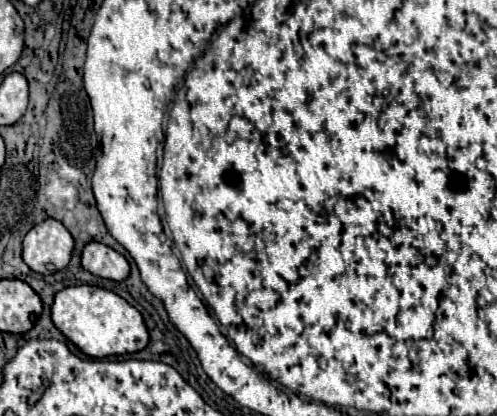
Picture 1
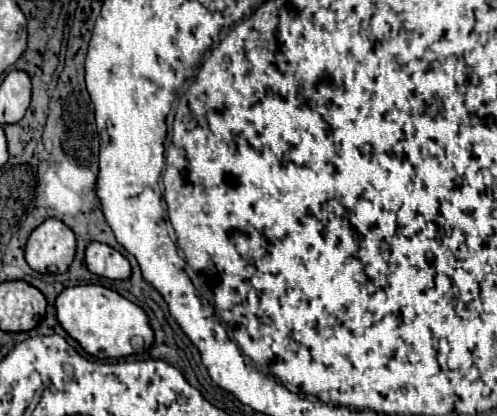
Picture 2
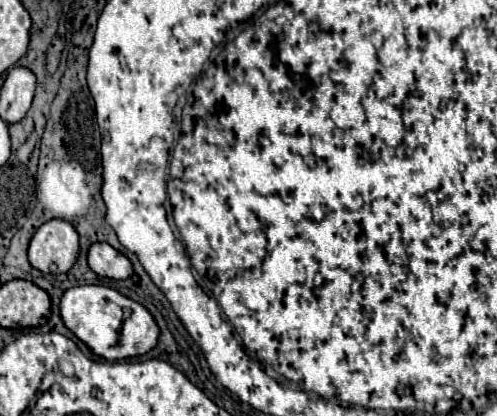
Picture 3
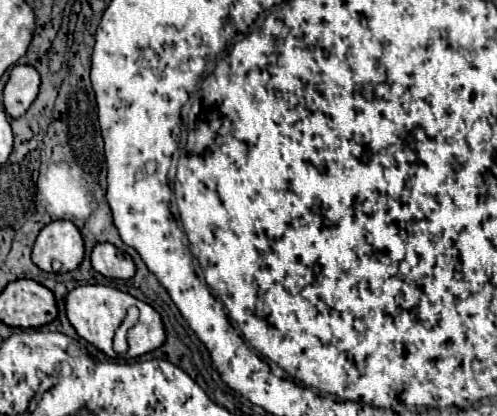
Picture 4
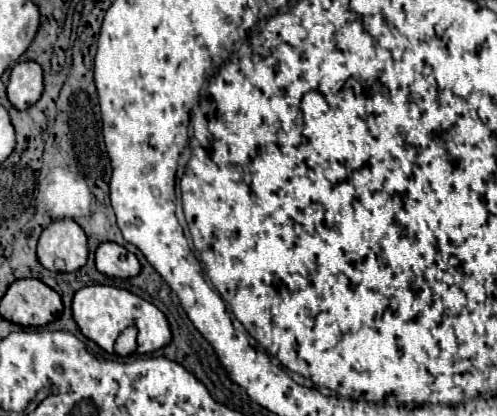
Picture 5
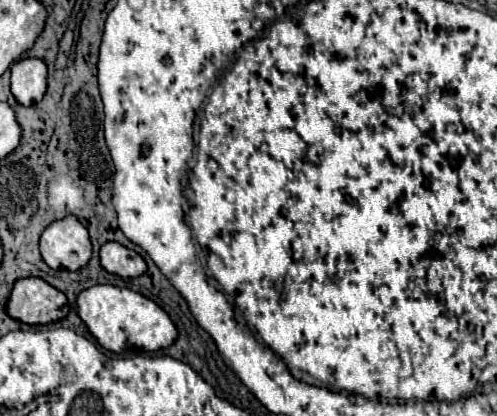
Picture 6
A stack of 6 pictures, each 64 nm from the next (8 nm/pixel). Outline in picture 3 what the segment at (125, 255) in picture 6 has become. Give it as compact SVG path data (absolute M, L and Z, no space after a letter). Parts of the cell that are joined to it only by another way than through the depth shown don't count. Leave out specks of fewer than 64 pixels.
M96 242L90 246L88 264L96 274L106 278L124 280L132 276L132 262L124 254L120 254L116 248L104 242Z

